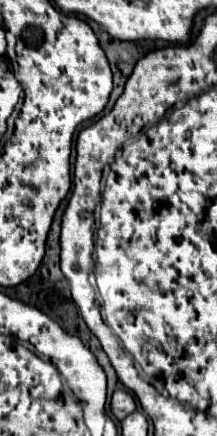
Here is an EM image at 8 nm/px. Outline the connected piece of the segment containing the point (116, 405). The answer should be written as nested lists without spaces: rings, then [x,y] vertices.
[[[115,390],[111,400],[111,412],[117,420],[123,420],[127,414],[133,414],[137,408],[135,398],[127,390]]]

